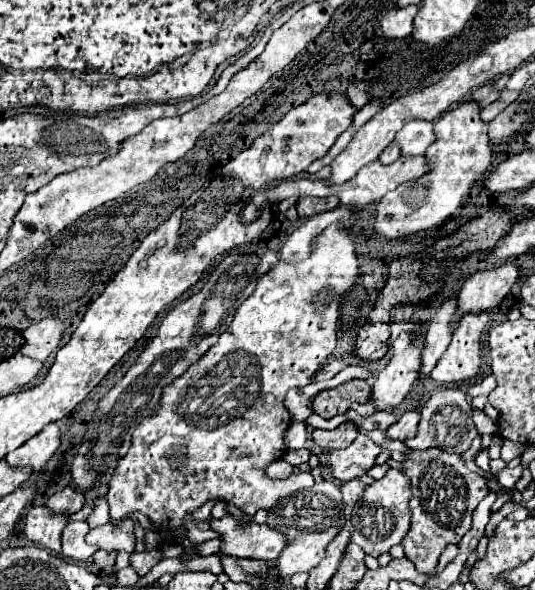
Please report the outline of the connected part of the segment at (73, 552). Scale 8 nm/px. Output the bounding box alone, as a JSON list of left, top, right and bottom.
[61,522,99,562]

